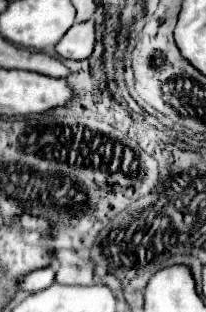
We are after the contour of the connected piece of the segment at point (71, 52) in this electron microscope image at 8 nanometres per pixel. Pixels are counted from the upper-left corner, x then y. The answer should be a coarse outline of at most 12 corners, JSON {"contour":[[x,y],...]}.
{"contour":[[95,21],[75,23],[55,51],[67,59],[91,57]]}

